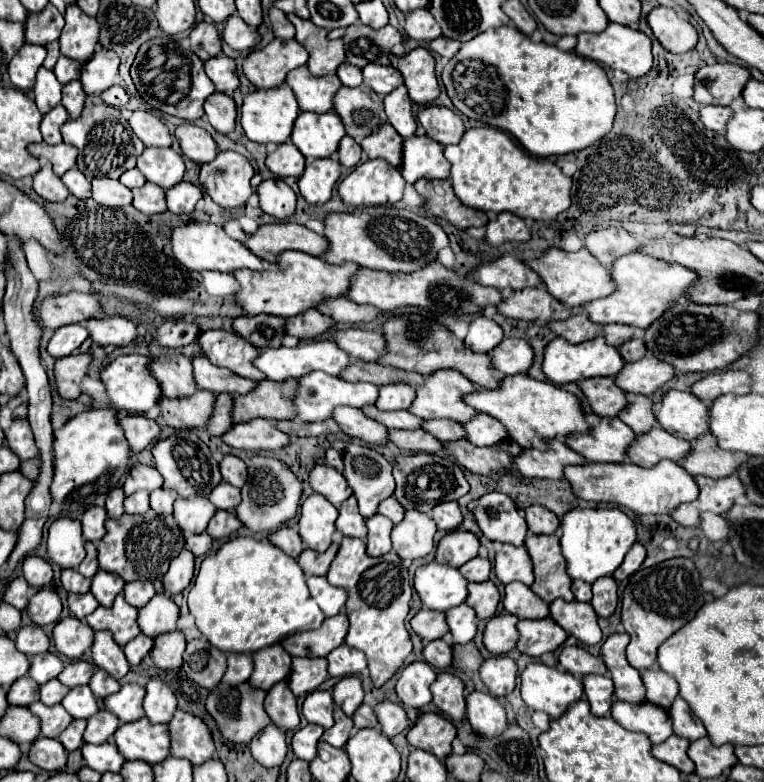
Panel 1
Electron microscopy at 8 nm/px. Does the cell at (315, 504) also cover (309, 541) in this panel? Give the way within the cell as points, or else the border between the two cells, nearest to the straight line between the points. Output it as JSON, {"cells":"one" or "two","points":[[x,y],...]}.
{"cells":"one","points":[[316,523]]}

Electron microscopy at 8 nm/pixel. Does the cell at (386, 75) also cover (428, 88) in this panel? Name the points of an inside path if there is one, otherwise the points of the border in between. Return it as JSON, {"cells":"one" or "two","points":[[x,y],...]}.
{"cells":"two","points":[[391,65],[394,68],[397,68],[401,72],[401,75],[404,77],[403,85]]}

